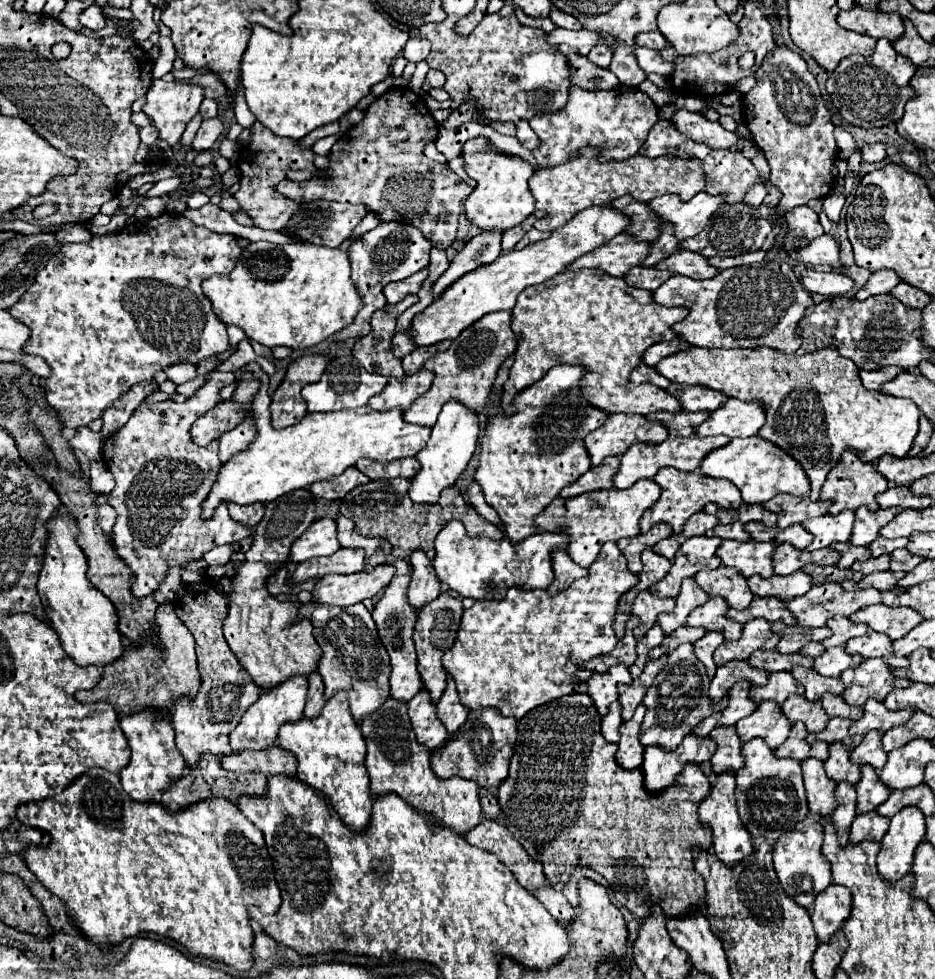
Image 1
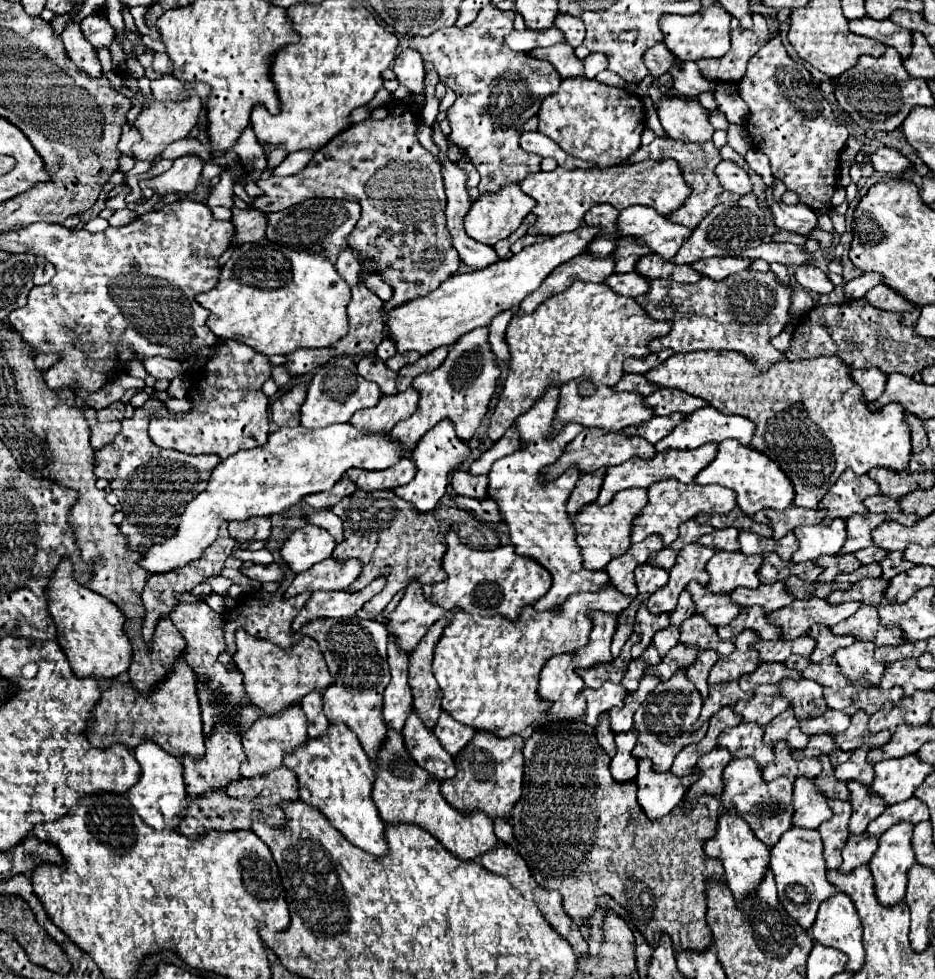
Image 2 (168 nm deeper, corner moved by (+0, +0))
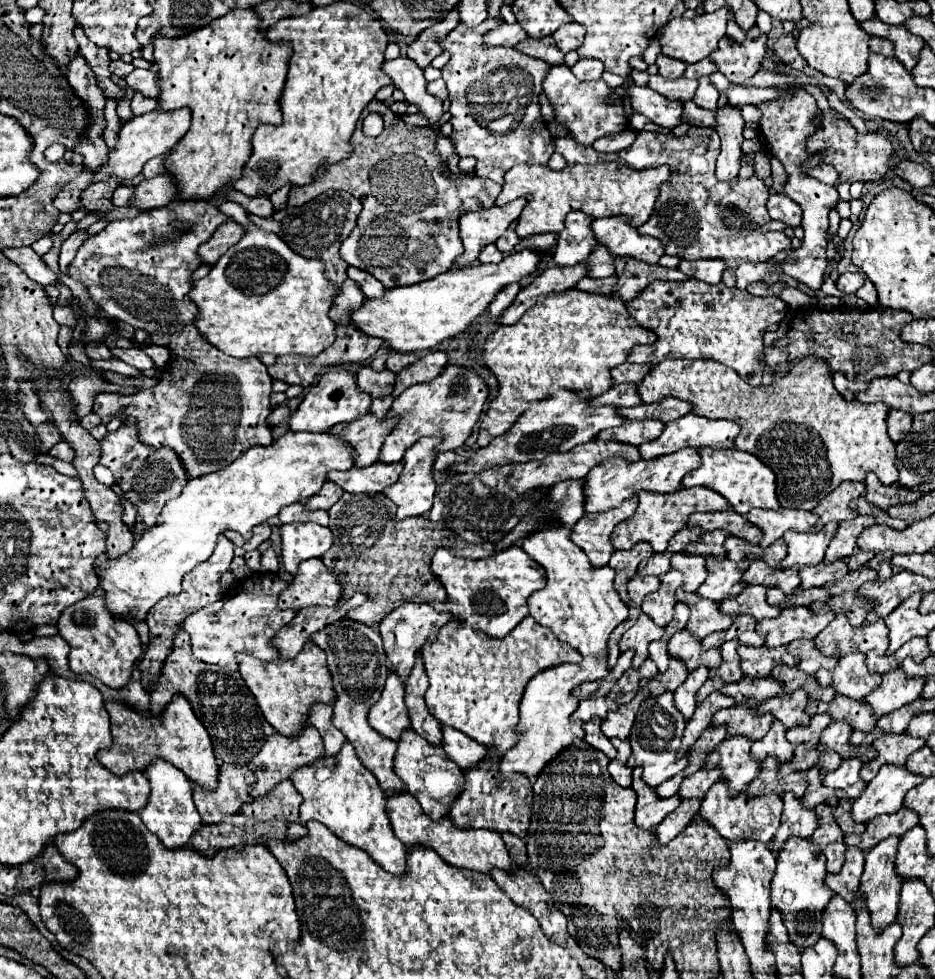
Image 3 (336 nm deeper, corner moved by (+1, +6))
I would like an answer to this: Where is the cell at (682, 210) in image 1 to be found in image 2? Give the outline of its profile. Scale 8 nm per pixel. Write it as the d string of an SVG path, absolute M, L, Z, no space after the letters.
M633 205L619 213L615 235L635 237L639 245L649 247L661 259L671 261L691 231L683 225L671 223L665 215L659 215L651 207Z

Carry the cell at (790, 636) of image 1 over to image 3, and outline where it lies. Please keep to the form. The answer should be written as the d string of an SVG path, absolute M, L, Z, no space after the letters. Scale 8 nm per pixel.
M740 645L738 655L742 661L742 671L746 677L766 677L770 675L772 667L782 661L786 665L798 665L798 657L788 653L788 647L750 647L750 645Z

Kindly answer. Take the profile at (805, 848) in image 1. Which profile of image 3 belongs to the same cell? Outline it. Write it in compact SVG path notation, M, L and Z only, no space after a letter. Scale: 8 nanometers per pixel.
M790 837L778 853L778 867L772 879L772 907L780 909L788 935L798 949L806 949L820 939L820 913L834 895L824 883L826 873L824 853L812 839Z

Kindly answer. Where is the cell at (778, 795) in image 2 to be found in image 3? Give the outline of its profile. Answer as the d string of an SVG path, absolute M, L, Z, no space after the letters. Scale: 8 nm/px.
M718 779L712 789L706 793L702 801L702 811L698 813L702 819L706 819L724 839L738 841L740 837L756 839L762 843L770 843L776 829L780 827L780 813L782 813L782 795L772 791L764 797L748 797L746 791L740 791L736 795L730 793L728 781Z

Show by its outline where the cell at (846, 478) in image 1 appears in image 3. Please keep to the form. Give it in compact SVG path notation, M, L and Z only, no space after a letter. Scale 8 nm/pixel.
M844 481L840 483L832 493L828 493L814 509L814 513L820 517L820 525L816 525L816 529L820 529L822 525L826 525L828 521L844 521L844 519L854 519L858 515L858 511L850 509L850 501L854 497L860 497L864 493L864 483L862 481Z

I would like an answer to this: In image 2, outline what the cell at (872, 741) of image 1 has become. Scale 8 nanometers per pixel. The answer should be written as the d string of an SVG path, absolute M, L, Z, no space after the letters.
M859 747L857 751L853 751L853 755L849 757L847 763L839 765L835 769L833 775L837 775L837 779L841 781L859 781L861 785L869 785L873 781L873 765L867 763L867 747Z

